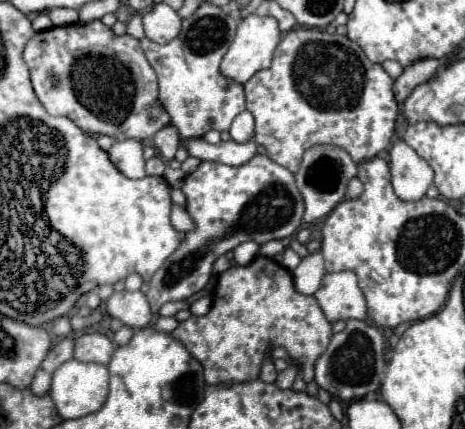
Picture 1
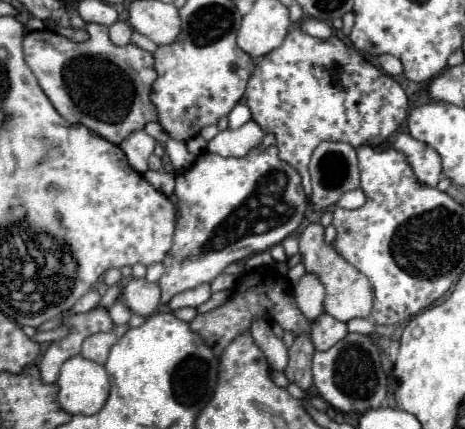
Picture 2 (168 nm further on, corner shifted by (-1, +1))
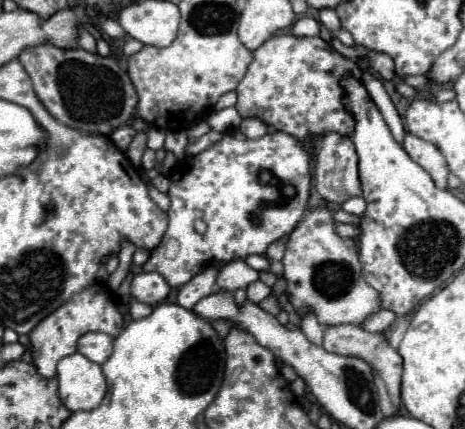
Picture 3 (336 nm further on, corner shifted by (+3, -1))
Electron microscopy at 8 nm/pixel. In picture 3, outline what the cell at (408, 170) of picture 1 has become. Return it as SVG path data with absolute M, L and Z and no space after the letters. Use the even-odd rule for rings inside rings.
M408 133L406 139L404 139L404 149L406 149L406 153L410 155L412 161L416 161L422 169L426 169L430 173L436 187L446 189L448 165L446 165L446 159L442 157L442 153L436 145L422 141L422 139Z

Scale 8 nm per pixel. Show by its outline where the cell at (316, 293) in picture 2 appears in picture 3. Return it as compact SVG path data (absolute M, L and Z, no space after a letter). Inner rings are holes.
M306 315L302 319L302 325L300 325L302 333L306 335L306 339L314 345L322 345L322 335L324 335L324 325L318 323L318 319L314 315Z

